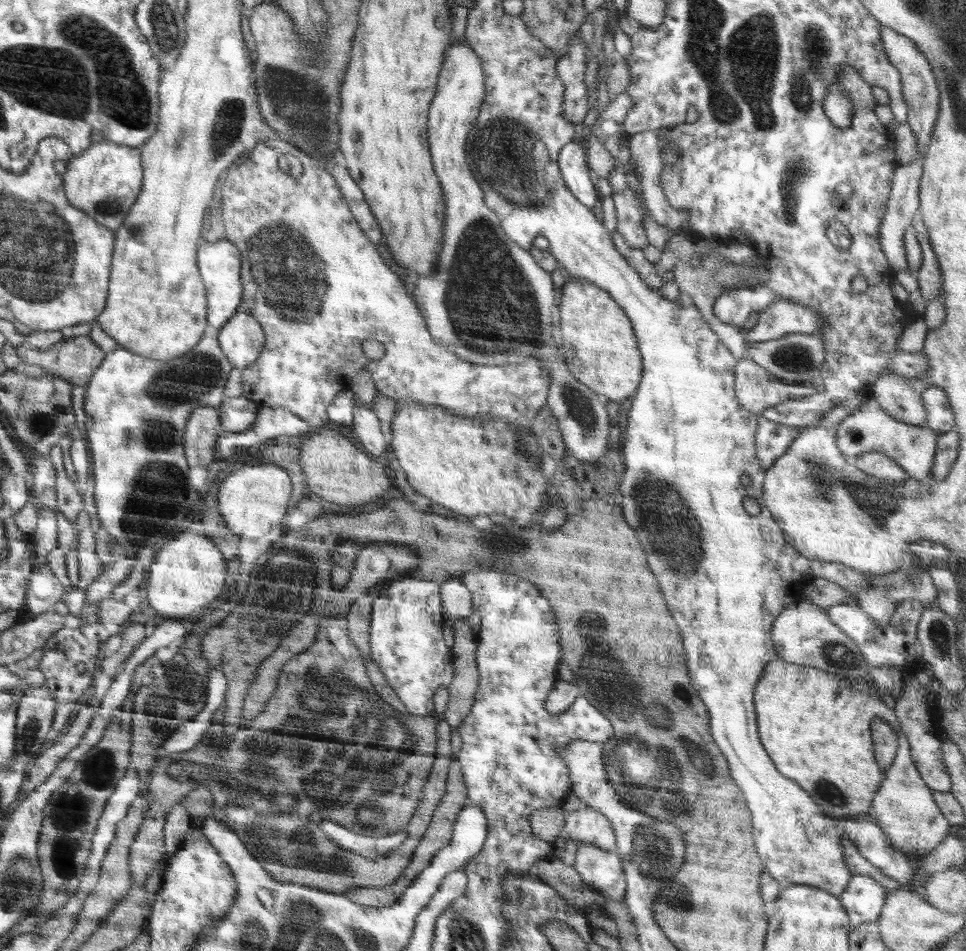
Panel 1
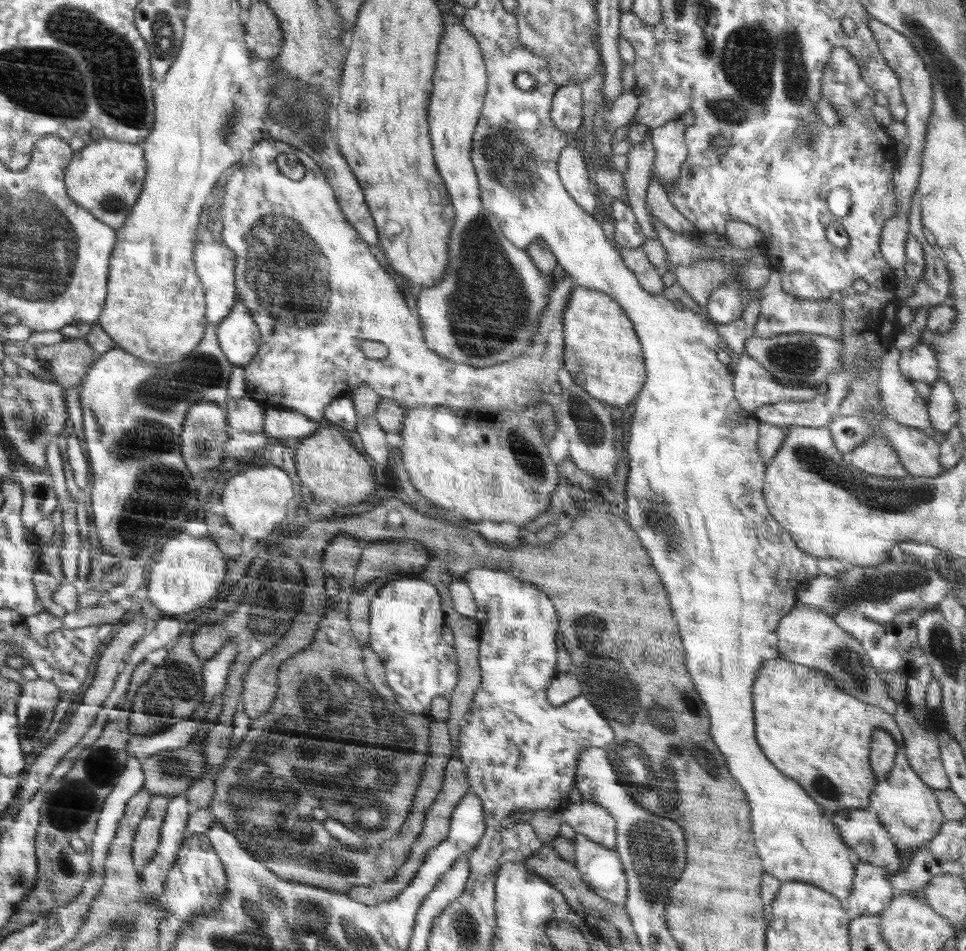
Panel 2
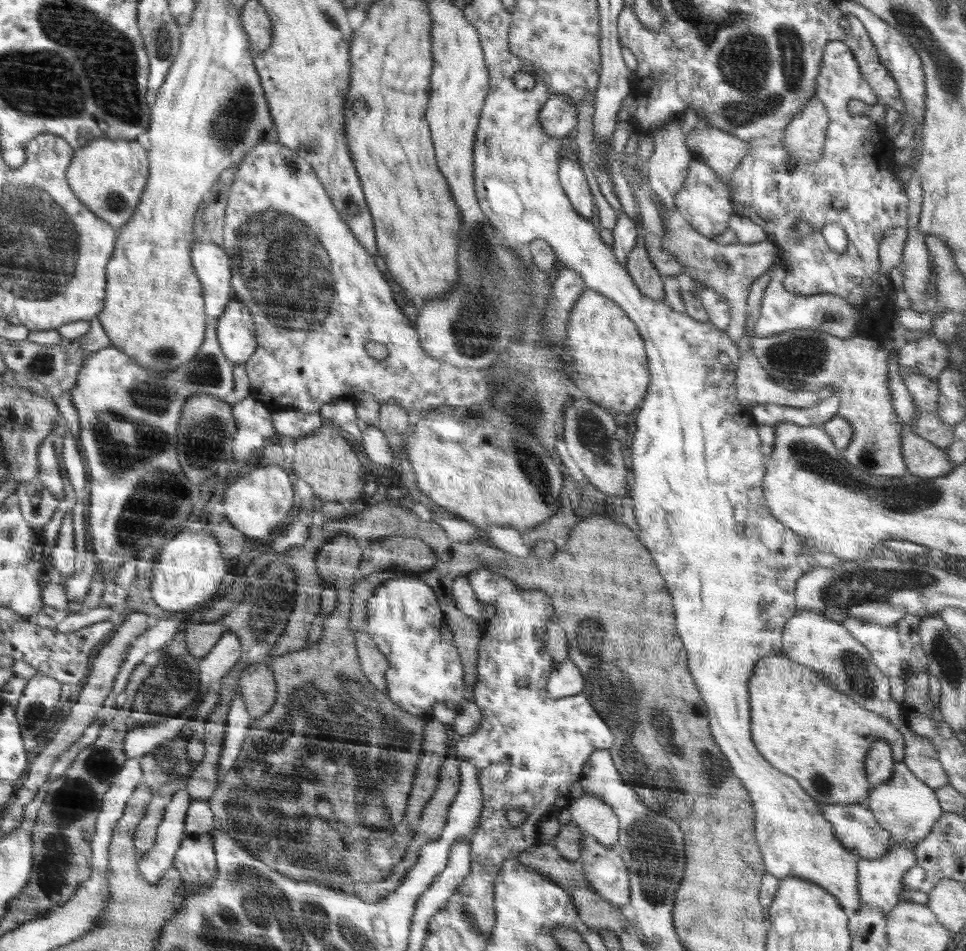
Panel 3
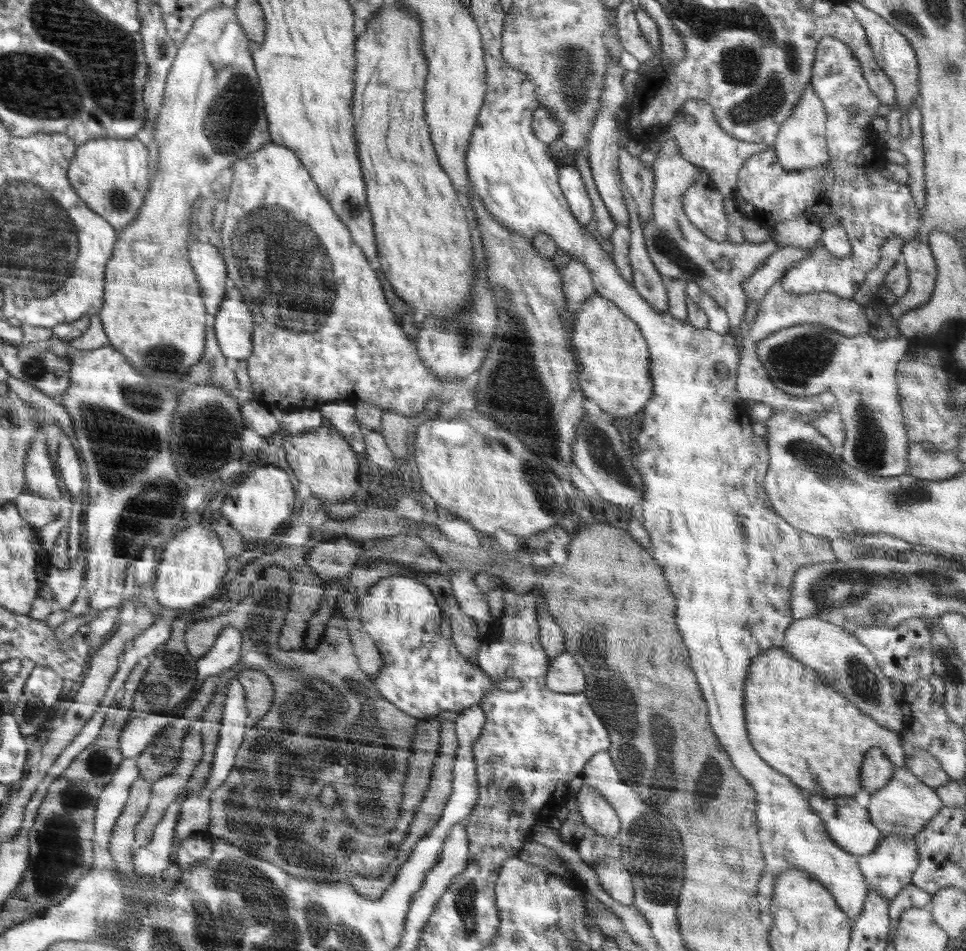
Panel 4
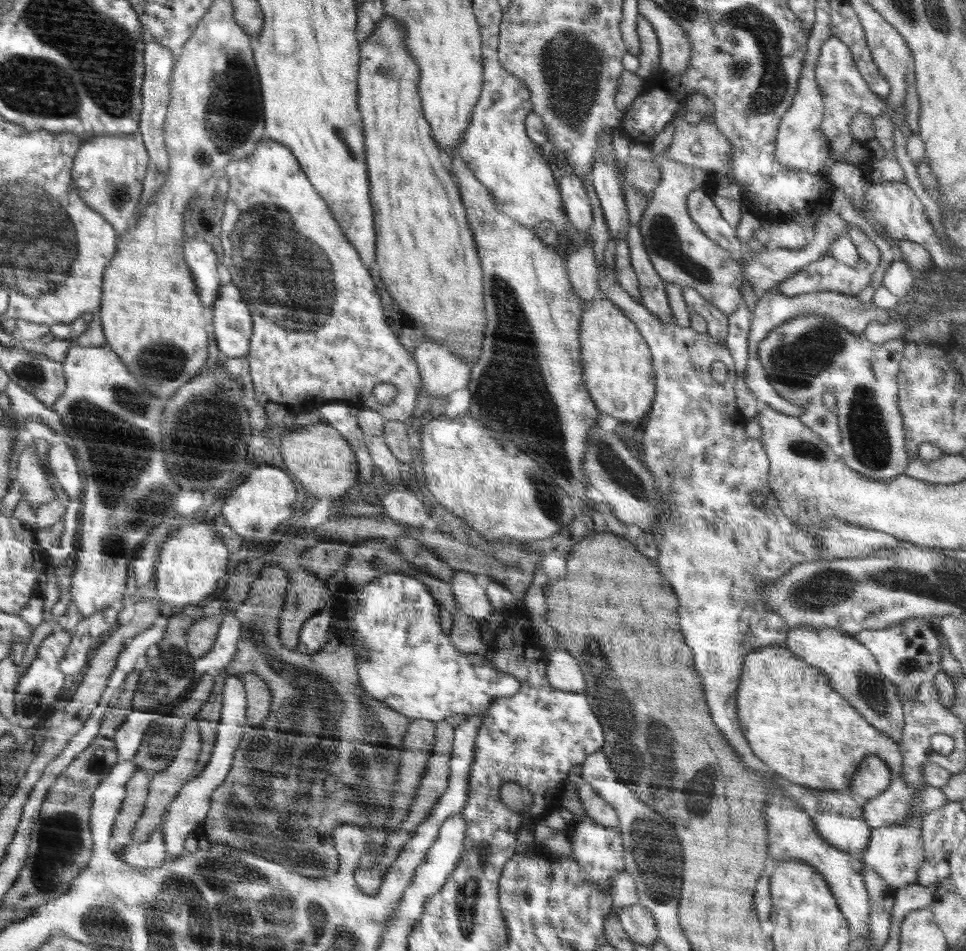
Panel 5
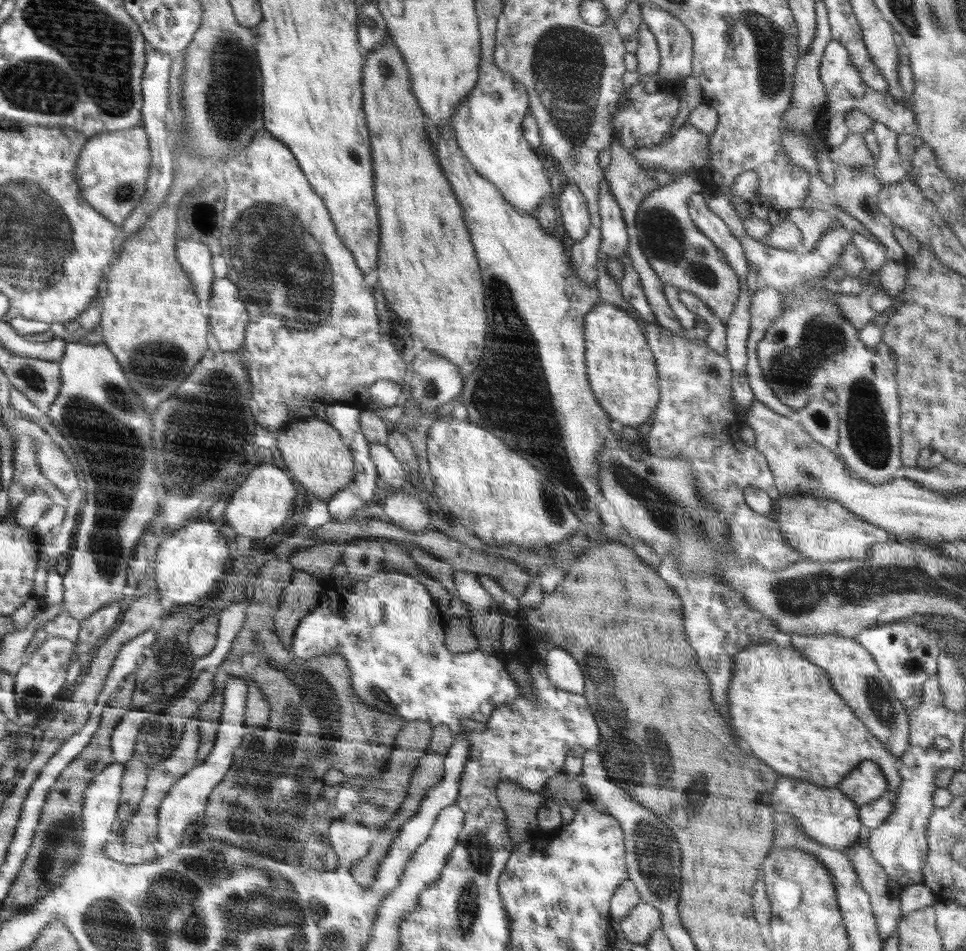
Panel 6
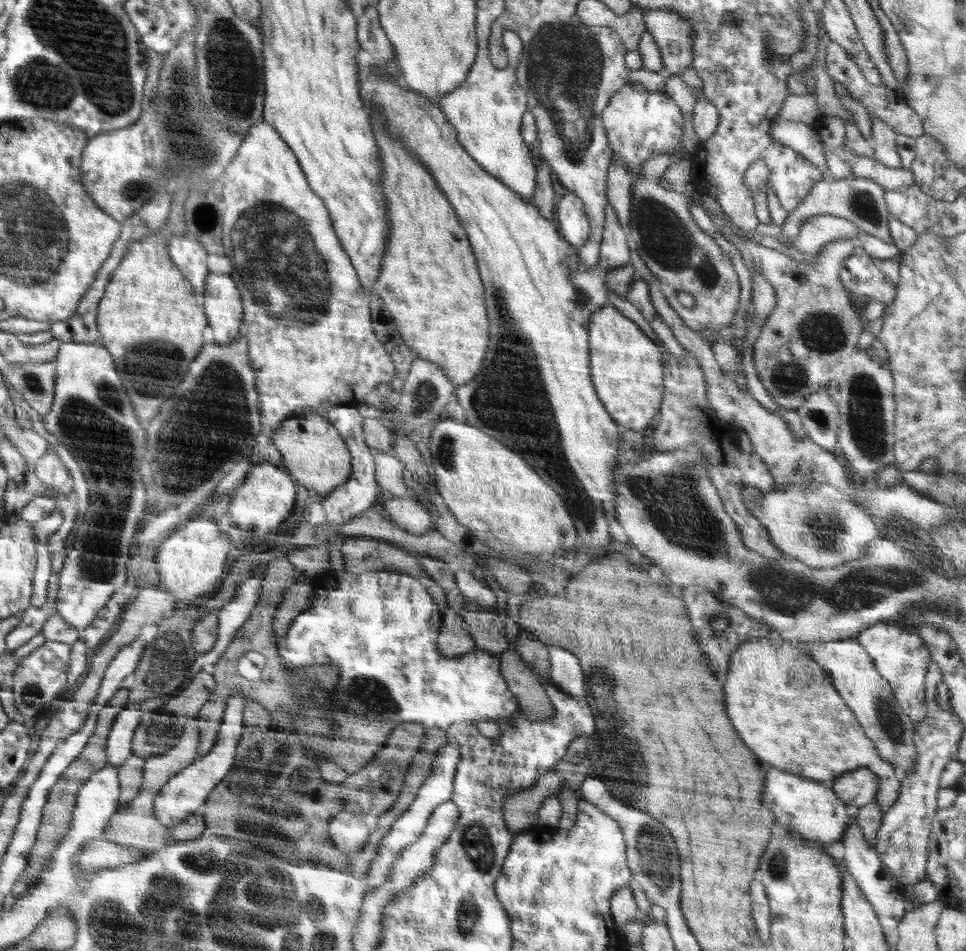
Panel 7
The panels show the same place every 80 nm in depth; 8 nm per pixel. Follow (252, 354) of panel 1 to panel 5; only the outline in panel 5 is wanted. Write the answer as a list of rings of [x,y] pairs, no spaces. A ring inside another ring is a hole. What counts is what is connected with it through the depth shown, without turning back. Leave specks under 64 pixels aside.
[[[234,283],[222,284],[220,296],[212,312],[213,334],[220,352],[227,358],[246,358],[251,347],[254,320],[250,318],[248,306],[240,298],[238,286]]]

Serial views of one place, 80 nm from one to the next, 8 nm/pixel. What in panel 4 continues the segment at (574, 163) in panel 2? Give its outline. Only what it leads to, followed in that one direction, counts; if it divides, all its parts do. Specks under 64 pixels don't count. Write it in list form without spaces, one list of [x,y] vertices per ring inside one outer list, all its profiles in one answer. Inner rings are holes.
[[[567,163],[558,169],[558,174],[559,187],[568,201],[572,214],[578,222],[588,225],[594,218],[592,201],[588,197],[580,173],[573,163]]]

